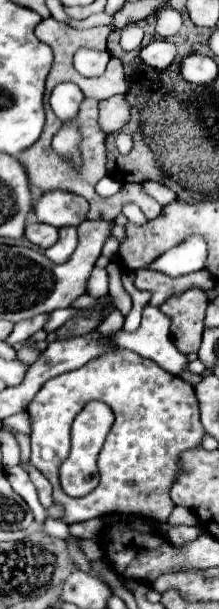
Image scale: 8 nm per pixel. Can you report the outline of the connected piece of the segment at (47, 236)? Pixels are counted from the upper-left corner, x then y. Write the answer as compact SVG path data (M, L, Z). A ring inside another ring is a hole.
M28 220L26 228L24 228L24 236L30 244L46 250L48 246L52 246L58 238L58 228L50 226L50 224L42 224L38 220Z

